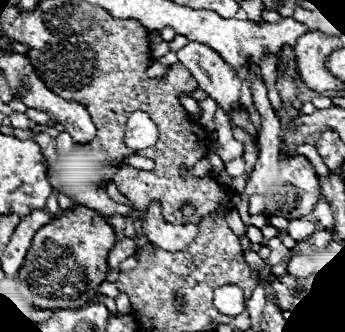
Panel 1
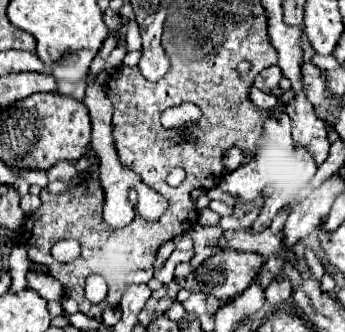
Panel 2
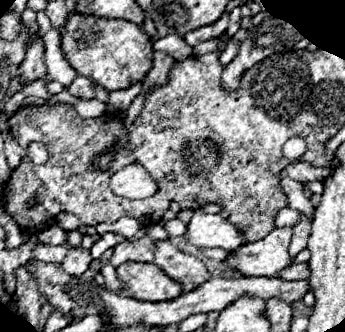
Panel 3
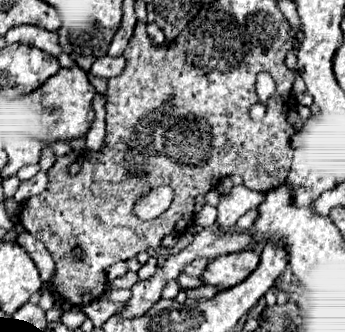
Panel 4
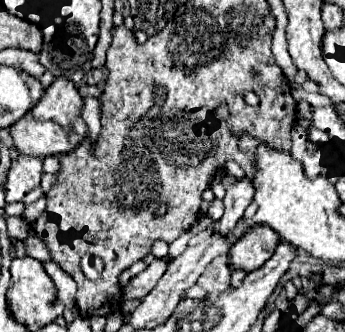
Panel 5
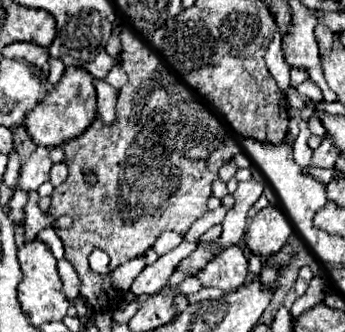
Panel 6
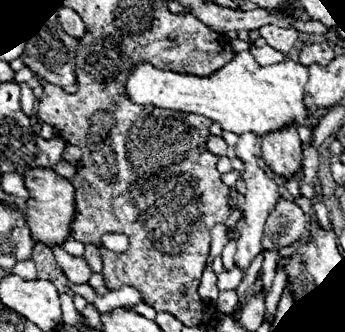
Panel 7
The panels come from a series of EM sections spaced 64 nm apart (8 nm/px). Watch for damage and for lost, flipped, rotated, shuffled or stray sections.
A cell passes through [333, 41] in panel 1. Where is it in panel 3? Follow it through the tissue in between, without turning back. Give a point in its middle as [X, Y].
[278, 314]

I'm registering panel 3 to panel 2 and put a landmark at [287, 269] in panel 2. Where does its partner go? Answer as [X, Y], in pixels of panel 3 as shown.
[184, 320]

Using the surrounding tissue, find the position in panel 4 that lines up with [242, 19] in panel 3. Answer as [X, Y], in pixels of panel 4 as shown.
[145, 6]

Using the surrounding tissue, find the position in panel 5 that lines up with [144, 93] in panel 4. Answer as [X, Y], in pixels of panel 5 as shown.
[133, 98]

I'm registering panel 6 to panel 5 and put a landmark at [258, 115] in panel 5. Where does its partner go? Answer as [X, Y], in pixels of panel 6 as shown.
[247, 123]

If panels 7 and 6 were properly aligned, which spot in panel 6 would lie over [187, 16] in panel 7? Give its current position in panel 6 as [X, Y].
[277, 71]

